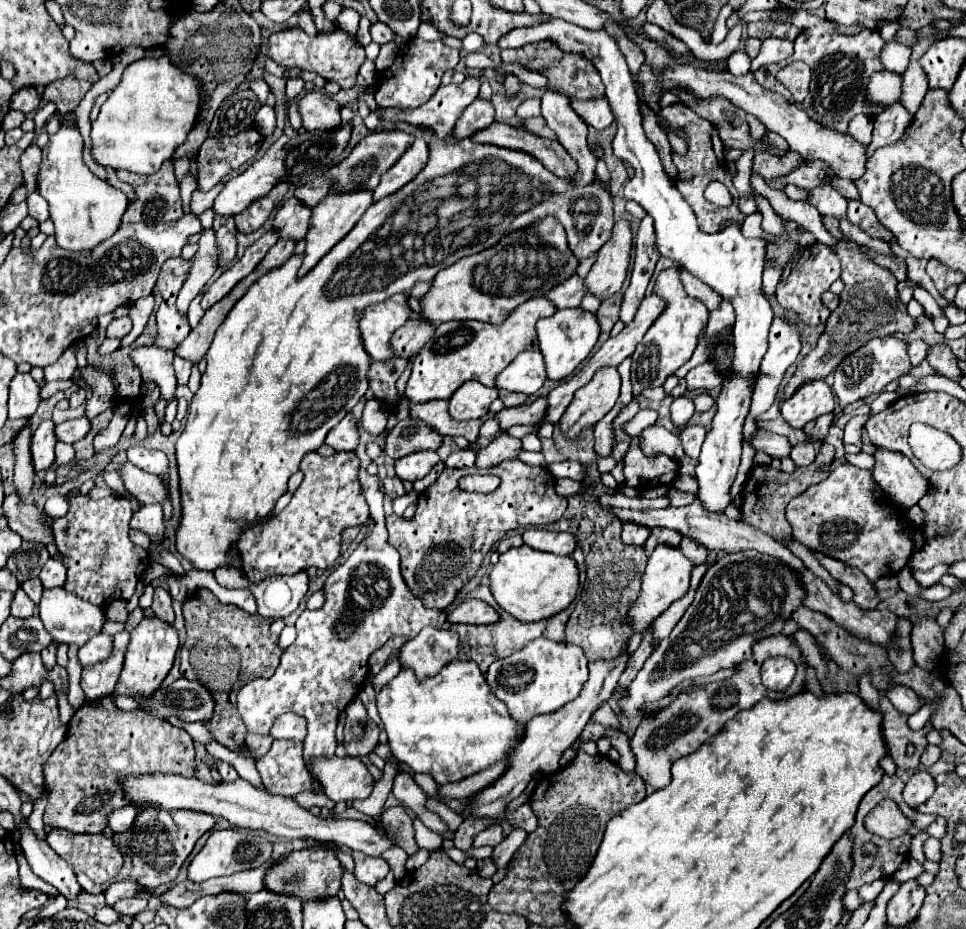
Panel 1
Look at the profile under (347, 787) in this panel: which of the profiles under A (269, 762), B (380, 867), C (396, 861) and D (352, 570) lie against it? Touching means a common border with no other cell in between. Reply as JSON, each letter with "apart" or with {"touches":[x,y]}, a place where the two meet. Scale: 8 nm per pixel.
{"A":{"touches":[312,776]},"B":"apart","C":"apart","D":{"touches":[320,756]}}

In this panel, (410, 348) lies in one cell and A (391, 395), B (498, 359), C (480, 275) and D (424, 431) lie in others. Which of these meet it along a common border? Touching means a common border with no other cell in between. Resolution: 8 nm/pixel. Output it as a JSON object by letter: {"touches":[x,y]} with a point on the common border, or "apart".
{"A":{"touches":[399,357]},"B":{"touches":[427,341]},"C":{"touches":[427,322]},"D":"apart"}

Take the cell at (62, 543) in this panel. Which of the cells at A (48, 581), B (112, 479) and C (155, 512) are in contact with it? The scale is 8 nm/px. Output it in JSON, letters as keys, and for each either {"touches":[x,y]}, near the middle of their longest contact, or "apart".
{"A":{"touches":[65,573]},"B":{"touches":[122,496]},"C":{"touches":[129,520]}}

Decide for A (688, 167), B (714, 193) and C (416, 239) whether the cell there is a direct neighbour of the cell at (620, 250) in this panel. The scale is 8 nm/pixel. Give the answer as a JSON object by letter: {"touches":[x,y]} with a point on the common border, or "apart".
{"A":"apart","B":"apart","C":{"touches":[609,239]}}

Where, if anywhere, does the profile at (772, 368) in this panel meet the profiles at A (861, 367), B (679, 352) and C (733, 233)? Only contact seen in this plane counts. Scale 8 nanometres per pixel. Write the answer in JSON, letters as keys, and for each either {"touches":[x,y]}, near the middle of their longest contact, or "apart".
{"A":"apart","B":"apart","C":{"touches":[755,378]}}

